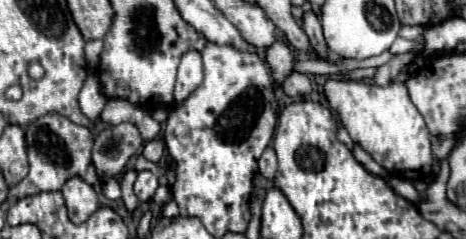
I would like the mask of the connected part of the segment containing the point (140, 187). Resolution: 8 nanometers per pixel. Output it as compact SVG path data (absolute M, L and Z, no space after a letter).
M139 171L139 177L135 181L135 195L139 201L151 201L153 193L157 189L157 175L151 171Z

